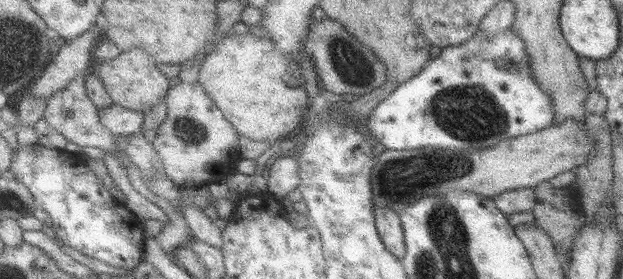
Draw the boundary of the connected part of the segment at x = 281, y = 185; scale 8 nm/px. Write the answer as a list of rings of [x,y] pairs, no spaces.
[[[287,153],[281,159],[276,160],[270,169],[268,192],[281,200],[290,192],[299,189],[301,183],[300,166],[296,155]]]

